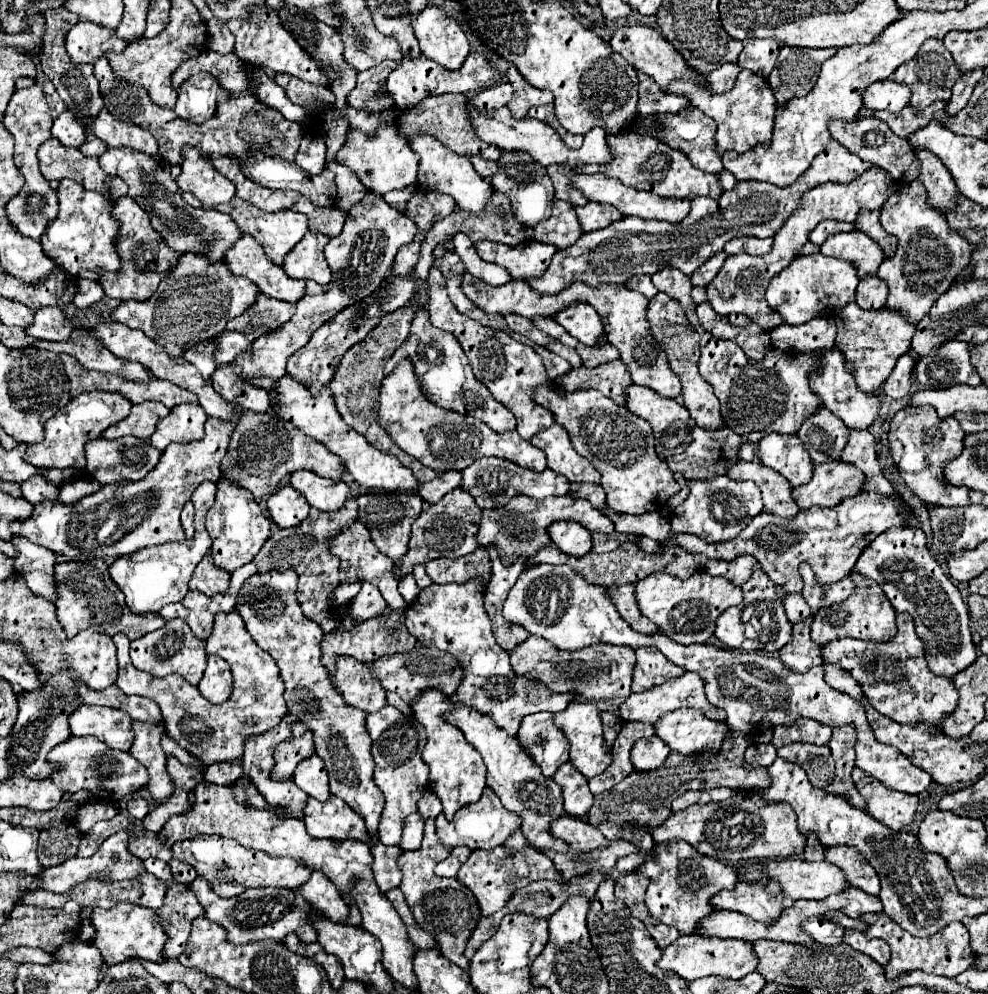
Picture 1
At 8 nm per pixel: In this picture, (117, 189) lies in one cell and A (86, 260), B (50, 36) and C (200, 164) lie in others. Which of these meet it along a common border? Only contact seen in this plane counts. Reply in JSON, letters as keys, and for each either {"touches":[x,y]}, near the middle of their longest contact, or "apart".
{"A":{"touches":[87,188]},"B":{"touches":[87,154]},"C":"apart"}

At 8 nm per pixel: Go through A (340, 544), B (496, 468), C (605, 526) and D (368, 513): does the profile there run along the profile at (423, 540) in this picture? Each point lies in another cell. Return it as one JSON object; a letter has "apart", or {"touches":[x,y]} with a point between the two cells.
{"A":{"touches":[393,570]},"B":{"touches":[470,496]},"C":{"touches":[477,529]},"D":{"touches":[410,534]}}

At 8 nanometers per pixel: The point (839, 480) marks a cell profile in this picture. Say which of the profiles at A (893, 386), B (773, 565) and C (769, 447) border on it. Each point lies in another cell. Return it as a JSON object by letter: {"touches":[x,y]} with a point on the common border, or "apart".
{"A":"apart","B":{"touches":[831,506]},"C":{"touches":[808,481]}}

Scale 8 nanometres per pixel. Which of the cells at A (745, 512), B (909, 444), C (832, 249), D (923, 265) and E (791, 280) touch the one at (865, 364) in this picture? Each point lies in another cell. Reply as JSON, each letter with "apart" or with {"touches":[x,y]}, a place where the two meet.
{"A":"apart","B":"apart","C":"apart","D":{"touches":[901,313]},"E":{"touches":[842,308]}}

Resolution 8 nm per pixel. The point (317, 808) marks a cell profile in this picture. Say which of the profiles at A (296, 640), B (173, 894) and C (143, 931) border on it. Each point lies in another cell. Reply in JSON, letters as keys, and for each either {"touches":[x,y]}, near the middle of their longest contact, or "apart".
{"A":{"touches":[356,814]},"B":"apart","C":"apart"}

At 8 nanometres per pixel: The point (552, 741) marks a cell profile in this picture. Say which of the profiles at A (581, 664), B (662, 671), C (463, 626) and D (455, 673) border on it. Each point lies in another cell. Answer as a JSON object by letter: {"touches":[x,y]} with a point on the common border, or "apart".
{"A":"apart","B":"apart","C":{"touches":[531,714]},"D":"apart"}

